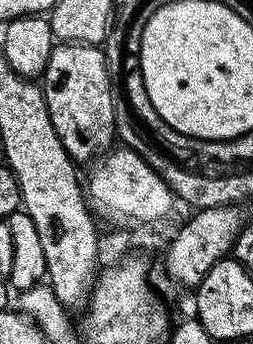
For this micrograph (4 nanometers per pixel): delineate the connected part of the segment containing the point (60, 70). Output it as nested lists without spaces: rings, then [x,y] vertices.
[[[55,44],[40,84],[52,127],[56,127],[64,151],[68,151],[74,162],[93,162],[115,144],[112,87],[105,55],[99,46]]]

